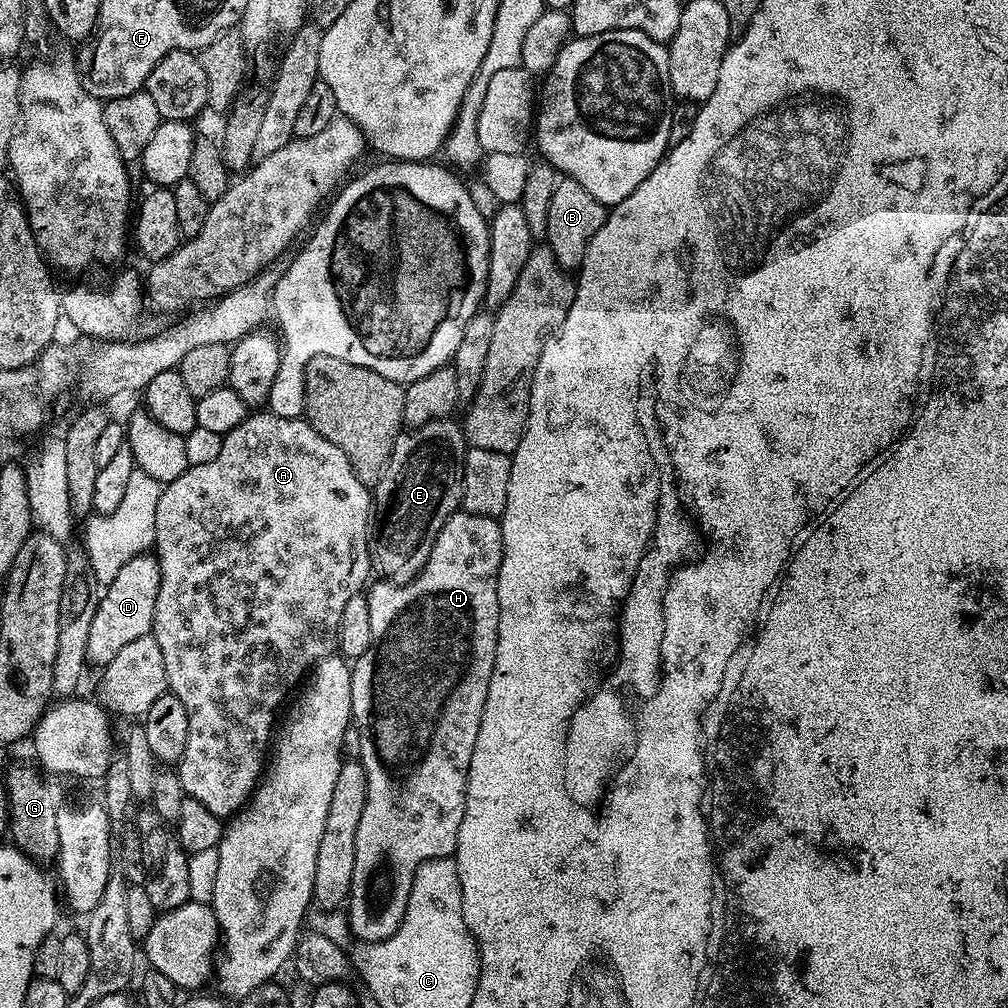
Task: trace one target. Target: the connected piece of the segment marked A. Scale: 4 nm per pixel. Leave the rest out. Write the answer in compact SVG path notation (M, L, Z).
M256 410L223 437L218 458L205 462L202 466L189 466L180 477L163 485L158 498L158 514L154 514L154 555L160 563L160 585L151 635L156 637L158 646L162 649L162 662L166 662L168 691L182 698L182 706L186 706L186 718L190 722L190 734L186 734L186 750L178 765L184 795L202 802L210 814L232 818L248 803L265 775L266 753L274 736L272 727L275 724L277 727L278 724L276 711L285 707L294 689L305 679L309 670L315 669L319 660L324 660L337 651L342 610L346 610L346 602L361 595L362 589L369 583L372 563L368 553L368 530L372 522L373 493L369 485L362 483L358 474L354 474L346 454L342 454L334 442L322 438L322 434L318 434L318 430L314 430L314 426L303 418L282 418L267 410Z

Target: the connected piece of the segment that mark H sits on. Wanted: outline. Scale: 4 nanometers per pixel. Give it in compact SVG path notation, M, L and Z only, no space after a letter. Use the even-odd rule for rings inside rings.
M458 510L449 520L442 526L442 530L438 534L438 538L434 542L434 546L430 550L430 558L426 562L426 566L413 578L405 584L393 584L391 582L376 582L367 589L366 595L368 605L370 606L370 634L372 641L366 650L366 654L355 657L352 664L352 681L350 682L350 698L352 699L352 724L354 732L360 735L360 753L358 759L361 766L366 770L366 807L362 809L362 818L358 821L358 835L354 838L354 878L352 879L352 889L346 901L346 915L348 918L348 931L353 937L357 936L357 941L372 944L375 940L385 940L390 938L390 934L394 934L398 930L398 926L402 922L402 918L406 914L406 906L410 902L410 890L414 886L414 878L416 871L423 866L428 860L439 860L448 858L456 851L456 843L458 842L458 826L462 826L462 814L466 806L466 782L468 781L468 771L470 770L470 754L474 754L474 742L478 742L478 726L482 722L482 710L486 702L486 694L490 686L490 678L494 670L494 658L496 657L496 643L498 642L498 614L500 607L498 606L498 570L502 562L502 530L497 517L483 516L482 514L470 514L469 512Z

